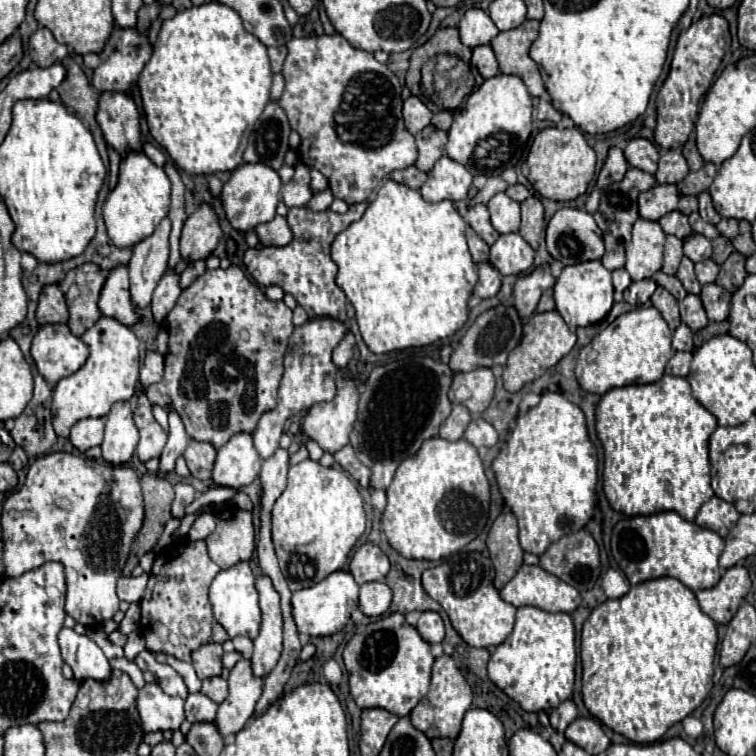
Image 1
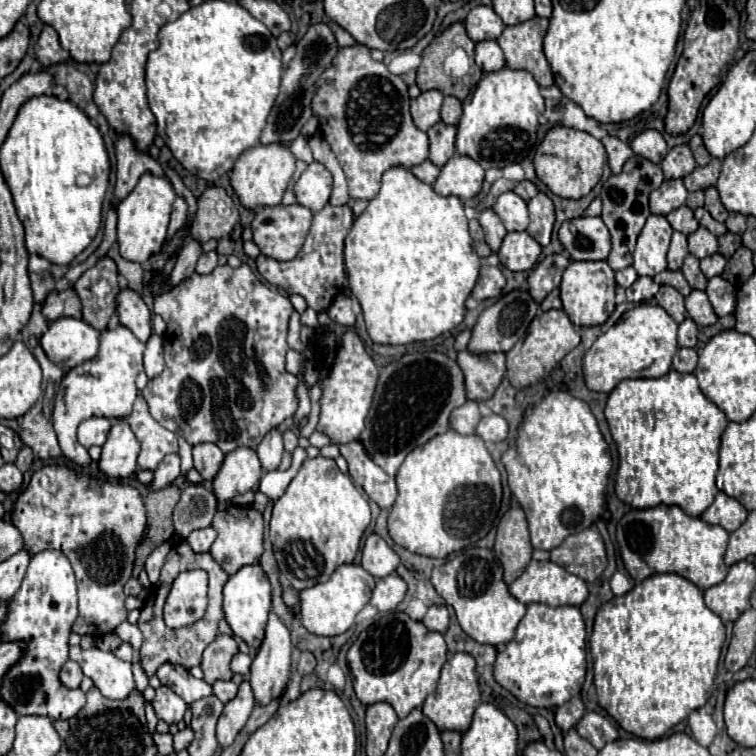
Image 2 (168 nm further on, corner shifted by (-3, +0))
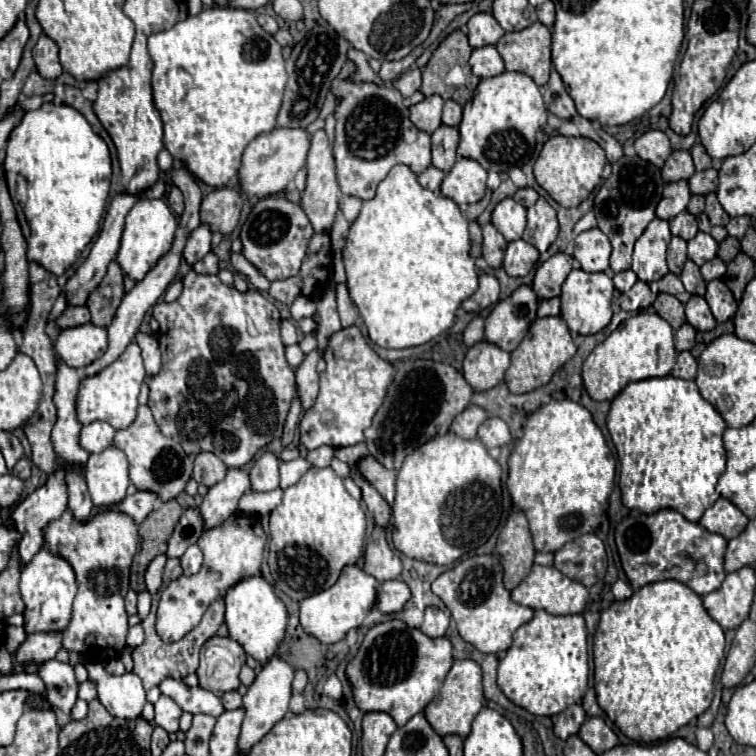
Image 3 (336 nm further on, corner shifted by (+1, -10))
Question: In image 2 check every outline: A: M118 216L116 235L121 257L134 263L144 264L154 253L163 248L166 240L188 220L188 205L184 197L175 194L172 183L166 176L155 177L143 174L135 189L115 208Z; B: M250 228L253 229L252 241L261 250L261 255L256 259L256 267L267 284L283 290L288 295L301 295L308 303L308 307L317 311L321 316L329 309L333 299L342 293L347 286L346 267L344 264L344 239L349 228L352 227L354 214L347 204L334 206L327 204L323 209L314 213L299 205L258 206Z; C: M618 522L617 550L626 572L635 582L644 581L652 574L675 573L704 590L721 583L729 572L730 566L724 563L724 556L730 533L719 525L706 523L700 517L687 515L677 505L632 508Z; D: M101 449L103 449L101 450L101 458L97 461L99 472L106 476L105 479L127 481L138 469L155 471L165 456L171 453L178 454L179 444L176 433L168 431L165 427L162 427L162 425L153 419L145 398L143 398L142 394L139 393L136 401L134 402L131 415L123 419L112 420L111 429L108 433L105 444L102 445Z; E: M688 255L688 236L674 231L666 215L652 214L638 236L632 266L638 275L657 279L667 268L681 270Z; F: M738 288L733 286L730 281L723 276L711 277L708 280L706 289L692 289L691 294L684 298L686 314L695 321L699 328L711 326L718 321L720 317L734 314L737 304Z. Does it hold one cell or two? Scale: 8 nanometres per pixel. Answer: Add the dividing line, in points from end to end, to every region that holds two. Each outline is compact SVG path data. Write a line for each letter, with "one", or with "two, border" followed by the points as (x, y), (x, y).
A: two, border (178, 196), (174, 199), (171, 206), (166, 231), (167, 239)
B: two, border (314, 214), (304, 241), (293, 258), (277, 260), (261, 254)
C: one
D: two, border (124, 418), (124, 421), (139, 443), (136, 459), (136, 465), (139, 468)
E: two, border (674, 231), (671, 234), (666, 252), (668, 267)
F: two, border (704, 290), (714, 313), (718, 317)

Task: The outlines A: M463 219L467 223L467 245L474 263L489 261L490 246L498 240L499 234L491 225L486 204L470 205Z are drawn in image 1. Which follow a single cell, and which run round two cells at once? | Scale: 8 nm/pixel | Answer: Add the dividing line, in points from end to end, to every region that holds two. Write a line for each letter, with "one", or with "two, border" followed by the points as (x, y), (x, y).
A: two, border (467, 226), (478, 235), (489, 246)

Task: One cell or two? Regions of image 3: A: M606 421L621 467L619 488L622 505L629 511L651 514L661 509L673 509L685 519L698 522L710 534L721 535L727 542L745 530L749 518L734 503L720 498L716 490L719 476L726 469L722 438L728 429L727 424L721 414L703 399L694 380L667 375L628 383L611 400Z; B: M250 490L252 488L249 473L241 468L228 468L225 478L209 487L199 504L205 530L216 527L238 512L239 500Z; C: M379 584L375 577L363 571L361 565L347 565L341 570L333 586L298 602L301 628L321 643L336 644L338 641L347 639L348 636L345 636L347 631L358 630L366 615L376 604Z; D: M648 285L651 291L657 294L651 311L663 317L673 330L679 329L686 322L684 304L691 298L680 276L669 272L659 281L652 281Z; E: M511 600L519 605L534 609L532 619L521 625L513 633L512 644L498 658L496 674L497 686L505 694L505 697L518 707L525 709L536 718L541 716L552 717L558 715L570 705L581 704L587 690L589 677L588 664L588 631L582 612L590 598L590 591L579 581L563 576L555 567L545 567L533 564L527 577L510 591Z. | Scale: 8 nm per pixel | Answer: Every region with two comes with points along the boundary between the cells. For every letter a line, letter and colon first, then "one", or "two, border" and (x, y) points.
A: two, border (720, 498), (702, 513), (698, 522)
B: one
C: one
D: two, border (657, 294), (659, 292), (668, 292), (684, 303)
E: two, border (534, 610), (546, 610), (552, 614), (581, 614)

